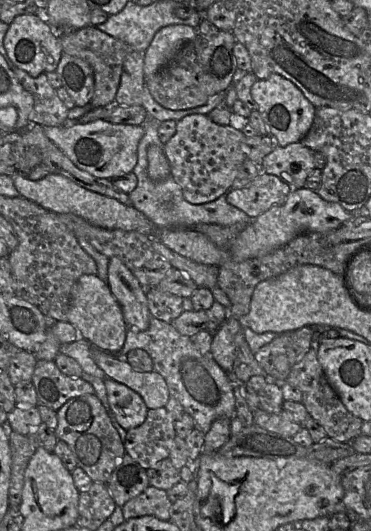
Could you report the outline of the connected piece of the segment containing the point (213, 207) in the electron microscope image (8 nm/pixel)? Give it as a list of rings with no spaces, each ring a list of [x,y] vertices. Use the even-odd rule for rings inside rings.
[[[148,117],[144,135],[138,146],[138,161],[133,170],[137,176],[138,183],[136,188],[129,193],[132,205],[142,212],[148,219],[150,219],[159,229],[165,228],[188,228],[193,229],[198,224],[218,224],[221,226],[245,226],[251,218],[239,208],[228,203],[226,195],[222,195],[218,199],[203,203],[194,204],[188,202],[183,194],[181,187],[176,183],[174,178],[170,175],[166,179],[155,182],[152,181],[147,173],[148,156],[147,151],[151,145],[158,145],[163,147],[163,143],[159,138],[158,129],[161,121]]]

